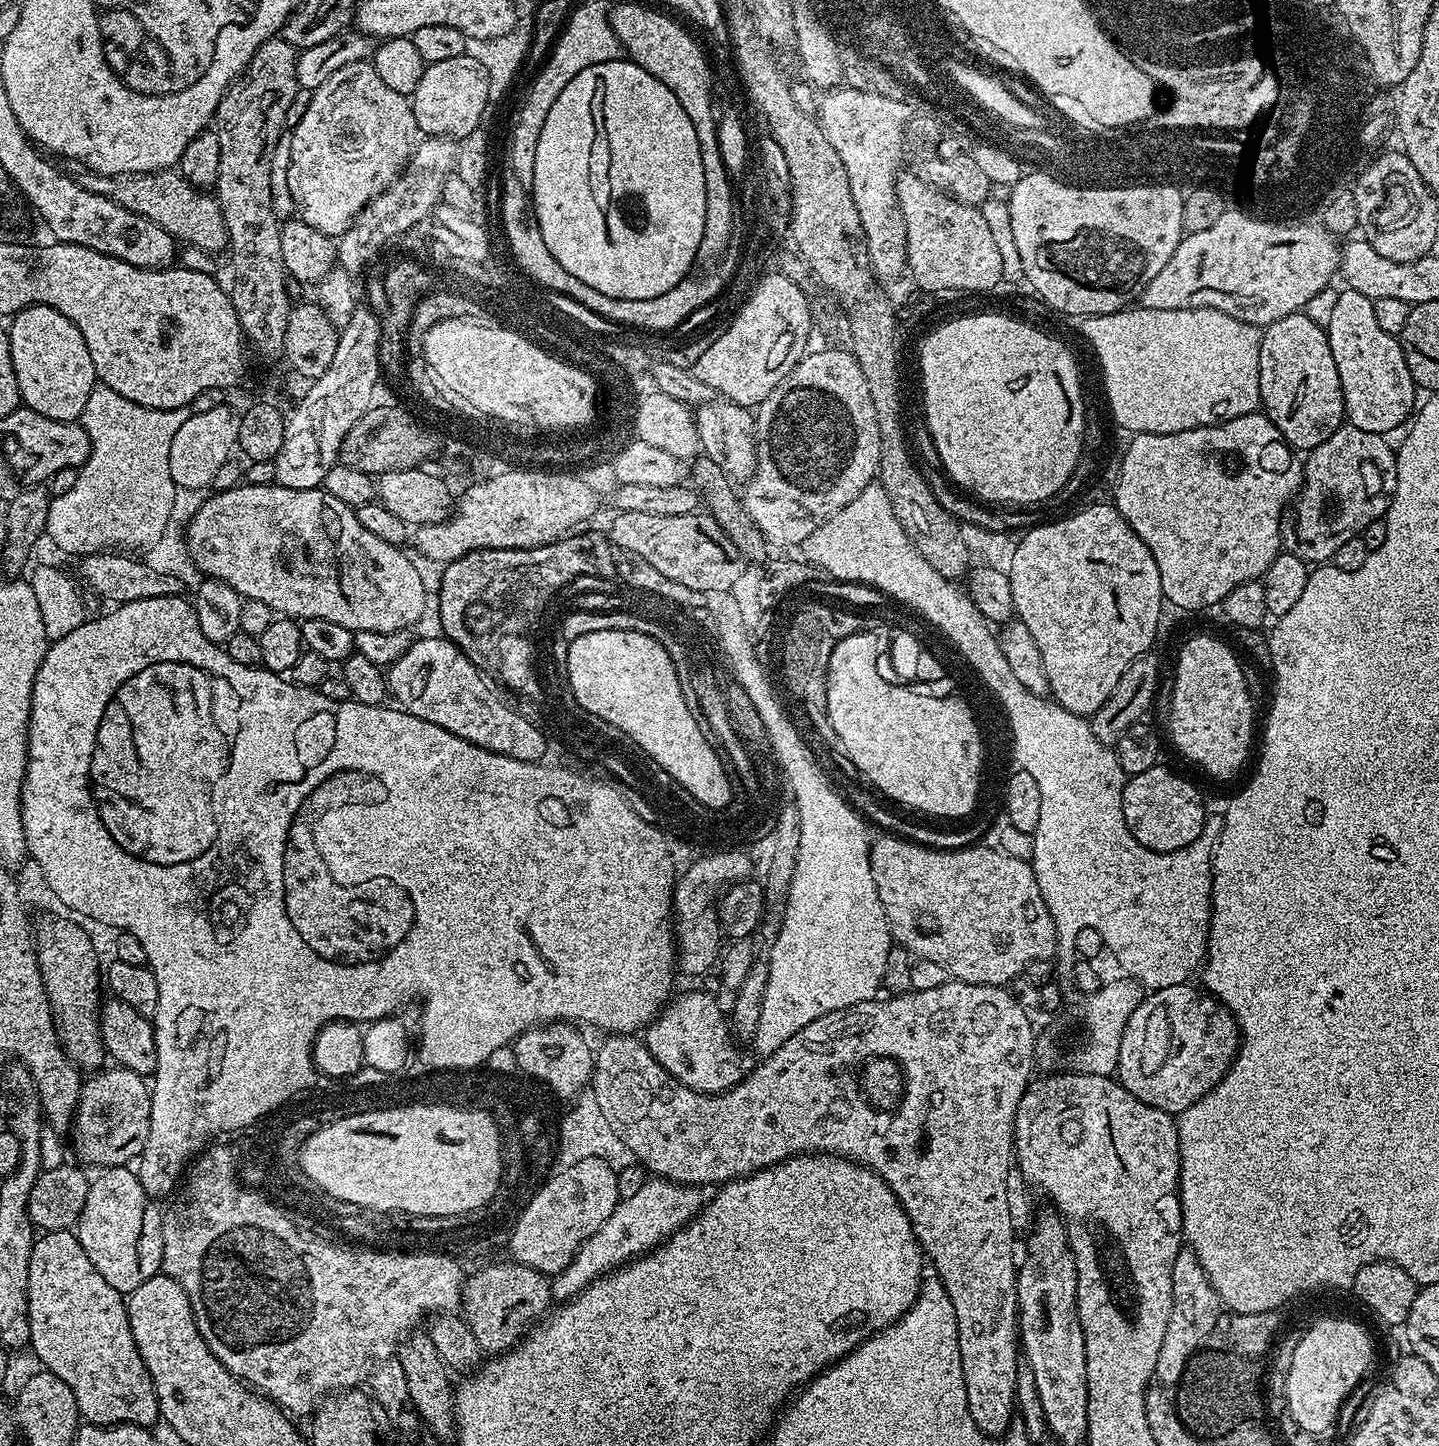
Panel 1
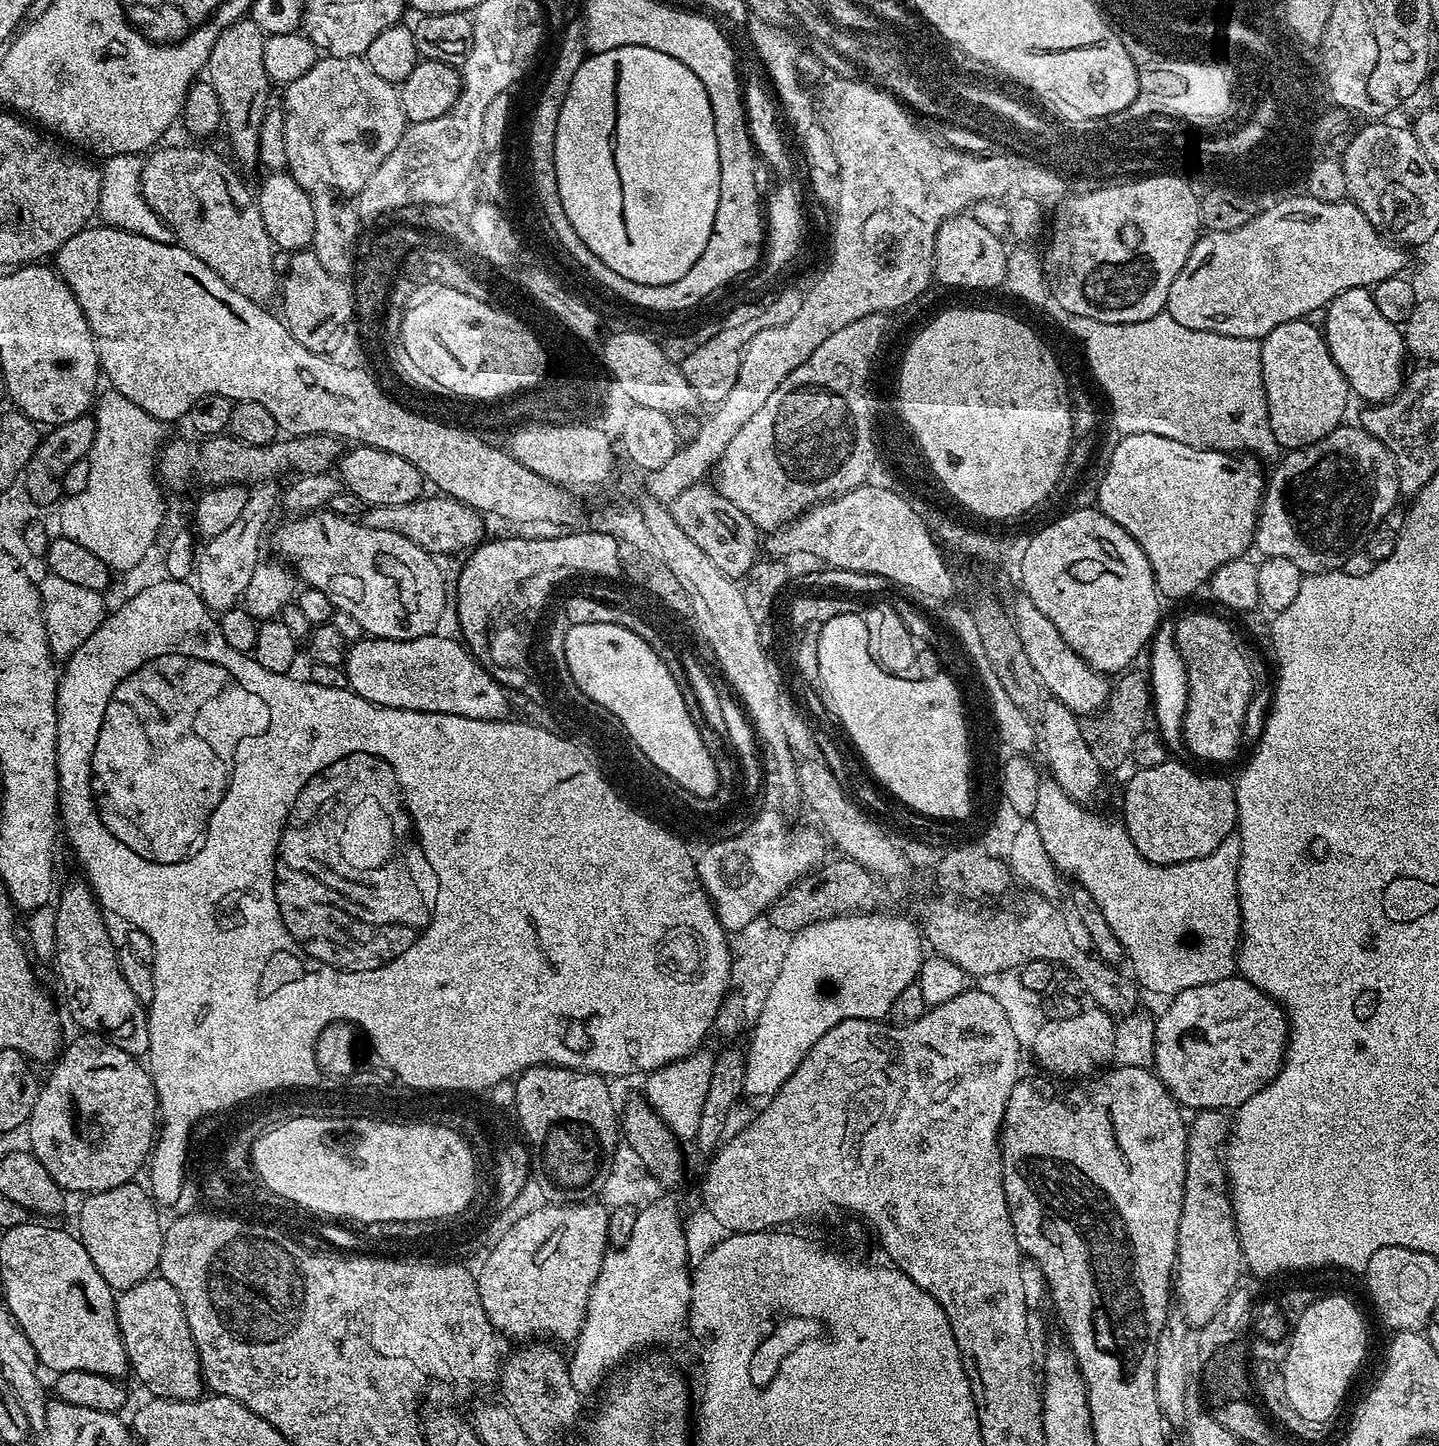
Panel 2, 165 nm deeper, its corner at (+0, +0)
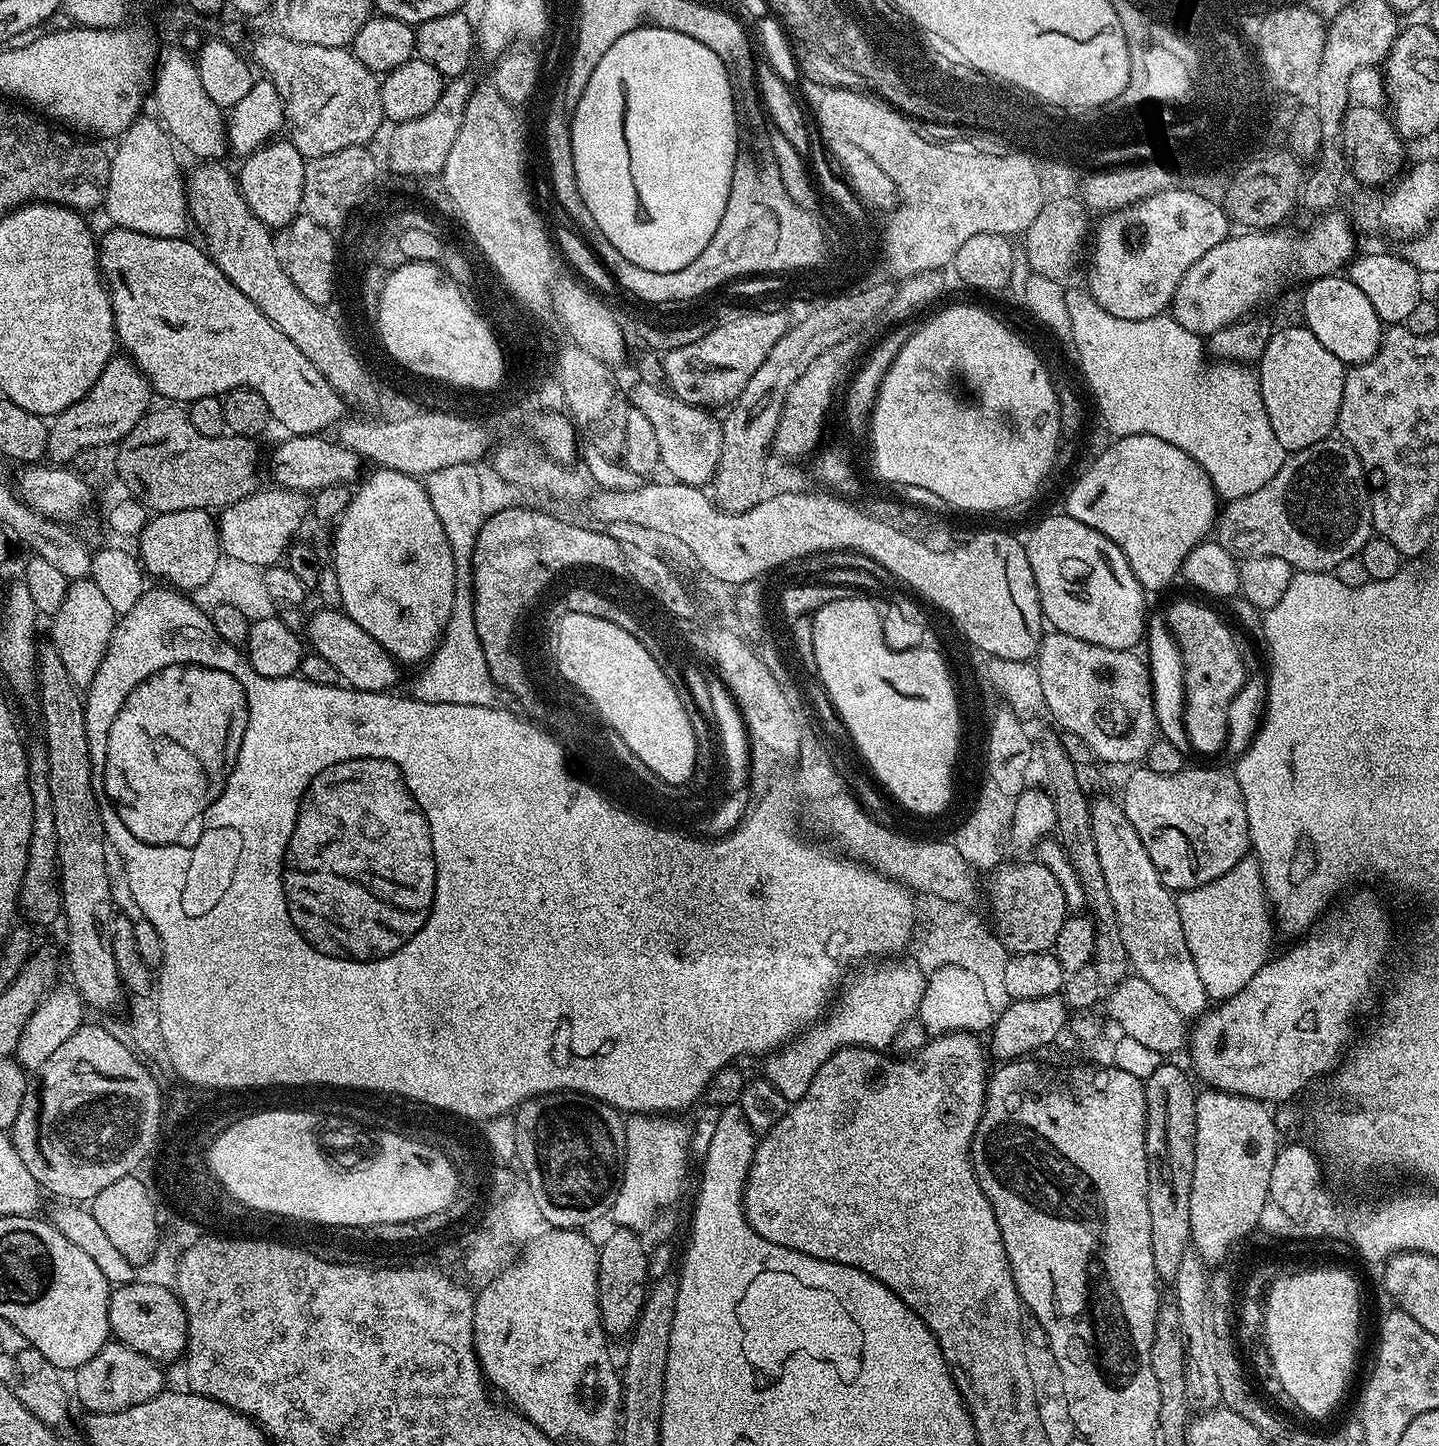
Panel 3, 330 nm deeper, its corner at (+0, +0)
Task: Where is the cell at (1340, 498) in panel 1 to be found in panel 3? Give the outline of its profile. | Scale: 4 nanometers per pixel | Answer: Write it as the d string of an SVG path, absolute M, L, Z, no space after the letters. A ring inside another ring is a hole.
M1329 438L1322 442L1314 442L1314 446L1306 446L1302 450L1291 453L1285 459L1282 470L1278 470L1278 474L1274 474L1274 478L1270 478L1270 482L1266 482L1266 486L1262 486L1262 490L1254 490L1254 494L1246 494L1237 500L1229 500L1223 505L1214 532L1218 537L1219 544L1226 550L1230 550L1230 554L1234 557L1283 558L1286 562L1290 562L1290 566L1296 572L1331 573L1338 566L1338 562L1346 562L1346 558L1359 556L1363 547L1366 546L1366 542L1374 535L1370 498L1368 497L1368 479L1364 477L1364 467L1358 458L1358 454L1354 454L1351 446L1345 440L1339 438Z

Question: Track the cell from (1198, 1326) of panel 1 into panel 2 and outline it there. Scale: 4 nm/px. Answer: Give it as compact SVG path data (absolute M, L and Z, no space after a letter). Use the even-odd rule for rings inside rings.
M1206 1108L1195 1113L1188 1124L1186 1174L1182 1218L1178 1222L1178 1246L1174 1265L1174 1292L1186 1322L1202 1330L1220 1312L1242 1273L1240 1239L1232 1217L1232 1194L1224 1171L1222 1149L1230 1131L1230 1120L1223 1111Z

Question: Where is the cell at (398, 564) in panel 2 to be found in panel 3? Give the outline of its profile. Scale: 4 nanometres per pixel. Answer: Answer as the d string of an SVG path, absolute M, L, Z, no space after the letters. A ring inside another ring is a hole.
M377 467L375 471L376 473L368 480L368 500L354 498L338 521L340 529L336 532L334 567L342 590L342 610L354 622L358 622L358 626L362 626L362 630L366 630L366 634L370 634L370 638L374 638L374 642L382 645L401 665L416 663L419 665L436 653L436 648L439 647L440 640L443 639L444 631L450 622L450 612L454 606L454 582L456 581L454 554L451 553L446 531L443 530L438 514L434 512L434 506L431 505L425 485L417 477L408 476L405 472L396 472L392 468Z

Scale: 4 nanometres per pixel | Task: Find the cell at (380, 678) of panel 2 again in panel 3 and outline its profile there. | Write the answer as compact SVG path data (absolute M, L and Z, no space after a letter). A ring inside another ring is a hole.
M321 607L320 612L316 612L306 620L306 640L312 648L341 676L345 685L351 686L357 692L388 692L400 680L401 665L387 652L378 642L374 642L374 638L370 638L370 634L366 634L366 630L362 630L362 626L358 626L358 622L354 622L348 615L339 608Z

